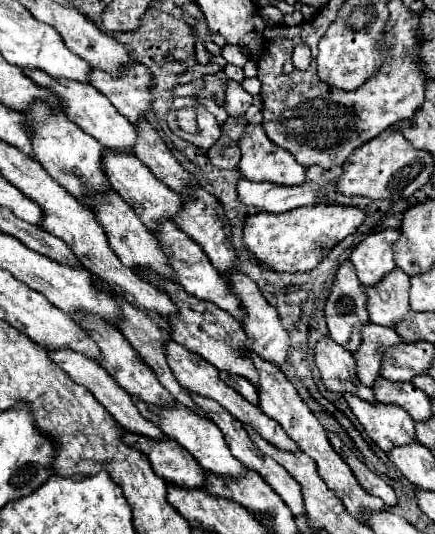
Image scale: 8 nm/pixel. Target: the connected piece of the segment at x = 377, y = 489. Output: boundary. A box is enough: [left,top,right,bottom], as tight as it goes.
[327,431,397,507]

